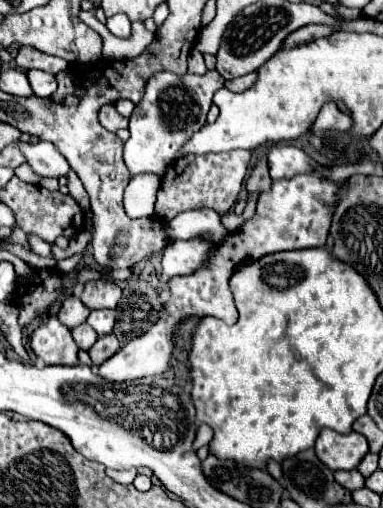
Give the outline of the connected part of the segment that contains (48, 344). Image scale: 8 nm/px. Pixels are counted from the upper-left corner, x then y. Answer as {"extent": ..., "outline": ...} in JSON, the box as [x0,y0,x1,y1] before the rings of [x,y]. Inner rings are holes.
{"extent":[31,317,79,365],"outline":[[[51,317],[45,325],[37,327],[31,335],[31,349],[45,365],[79,365],[77,345],[71,331]]]}

